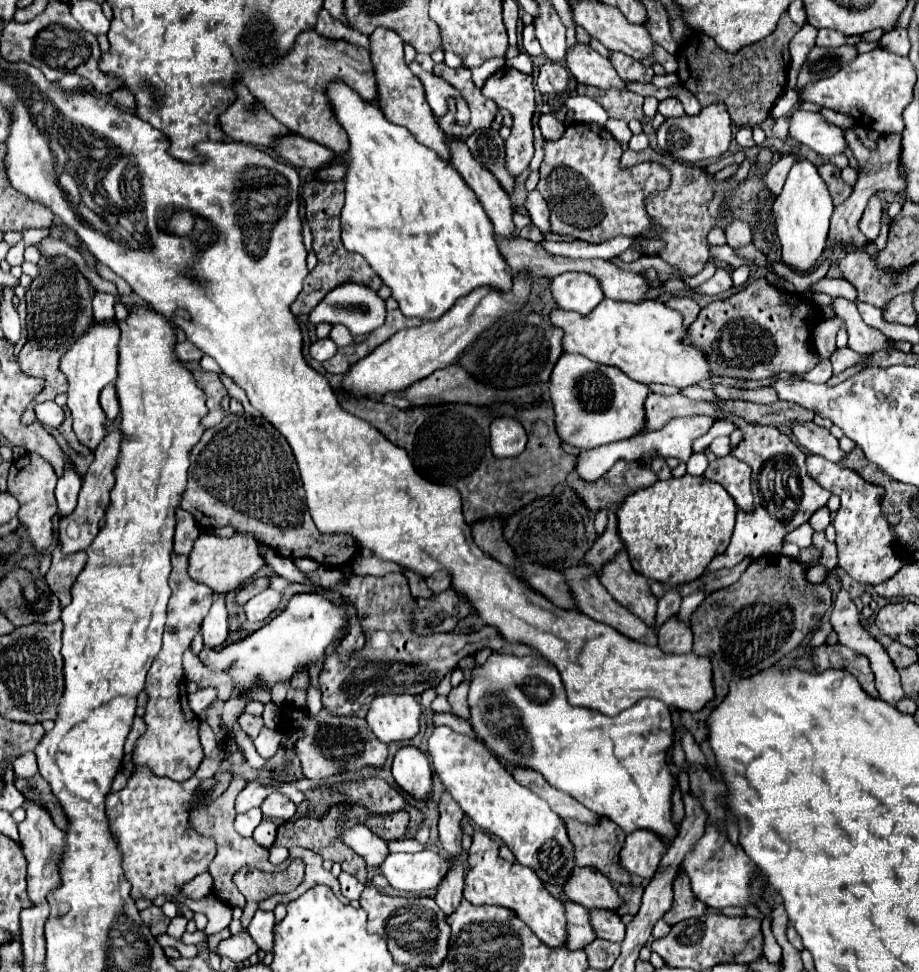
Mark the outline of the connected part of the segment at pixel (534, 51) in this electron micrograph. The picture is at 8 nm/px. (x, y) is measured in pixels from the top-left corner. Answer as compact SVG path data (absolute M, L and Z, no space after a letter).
M524 26L524 34L522 34L522 48L526 54L530 56L538 56L543 51L540 50L540 42L536 40L536 34L534 34L534 26Z

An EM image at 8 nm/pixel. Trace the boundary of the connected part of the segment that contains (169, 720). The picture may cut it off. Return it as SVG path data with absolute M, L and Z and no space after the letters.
M172 554L172 572L168 580L172 596L168 602L168 620L164 628L164 644L154 664L148 670L144 692L148 694L144 724L146 732L138 738L132 750L132 772L138 768L148 768L156 776L168 776L172 780L188 780L200 766L204 752L198 738L198 716L192 714L186 700L186 680L182 672L182 654L188 650L190 642L200 630L202 618L208 614L208 608L214 602L214 592L198 584L188 576L188 556Z

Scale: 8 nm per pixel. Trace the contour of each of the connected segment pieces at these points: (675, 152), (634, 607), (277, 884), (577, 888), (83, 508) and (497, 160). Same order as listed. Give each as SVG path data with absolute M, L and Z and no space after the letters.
M714 102L700 110L698 116L680 116L680 118L666 118L662 126L656 130L658 152L664 156L672 156L682 162L700 162L708 158L720 158L732 140L730 130L730 116L722 102Z
M624 548L614 556L614 560L604 564L598 578L616 602L642 618L648 626L654 626L658 600L650 592L648 578L630 566L628 552Z
M292 860L290 866L282 872L262 872L256 868L242 868L234 876L234 884L246 898L246 908L242 916L244 928L248 928L256 904L276 892L292 892L304 876L304 862L302 860Z
M576 866L566 884L564 884L564 894L592 910L592 908L604 908L604 910L616 910L620 906L620 898L618 892L614 888L614 884L596 868L588 868L588 866Z
M116 428L116 430L108 432L108 436L96 448L94 462L90 464L88 472L82 476L78 506L72 514L68 514L66 518L60 520L60 540L62 540L62 552L64 554L72 554L72 552L88 548L90 542L94 540L94 536L100 532L100 520L106 516L106 510L110 504L110 488L114 486L114 480L116 480L114 468L116 468L120 444L122 444L122 430Z
M482 128L476 130L472 136L466 138L466 146L470 148L472 156L482 162L500 182L500 186L506 192L512 192L514 180L508 176L504 168L504 140L500 138L498 130L494 128Z

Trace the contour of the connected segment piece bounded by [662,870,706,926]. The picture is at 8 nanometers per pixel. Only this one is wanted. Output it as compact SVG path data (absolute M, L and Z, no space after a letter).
M678 870L678 876L674 880L674 902L672 908L662 916L662 920L672 926L686 918L702 916L704 912L706 912L706 904L694 896L688 874L684 870Z

